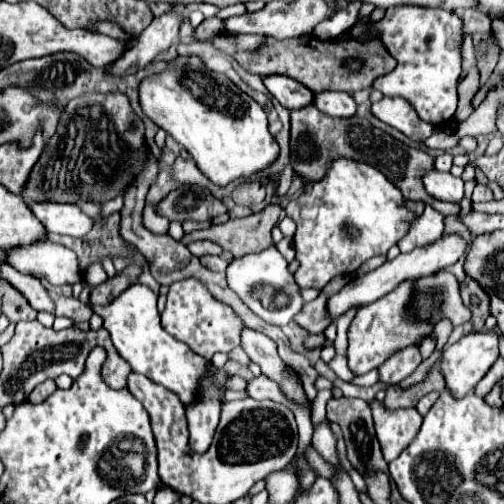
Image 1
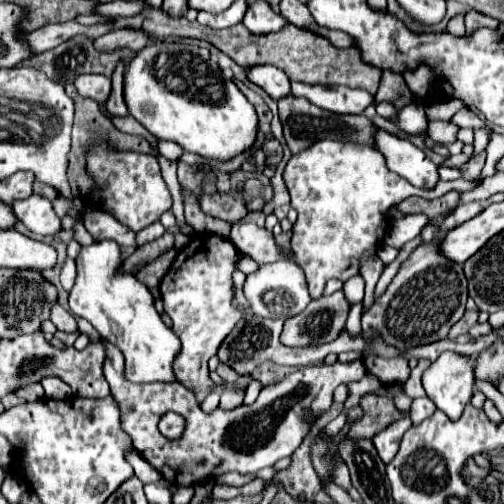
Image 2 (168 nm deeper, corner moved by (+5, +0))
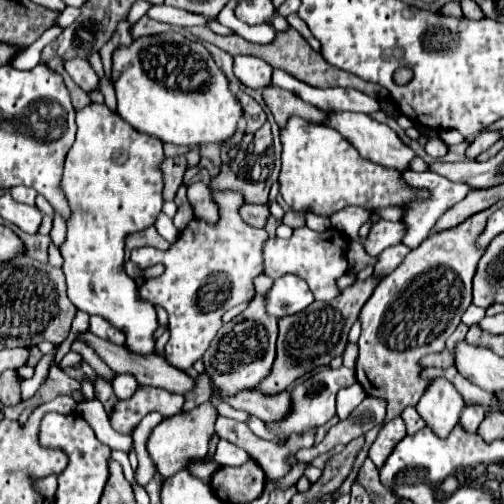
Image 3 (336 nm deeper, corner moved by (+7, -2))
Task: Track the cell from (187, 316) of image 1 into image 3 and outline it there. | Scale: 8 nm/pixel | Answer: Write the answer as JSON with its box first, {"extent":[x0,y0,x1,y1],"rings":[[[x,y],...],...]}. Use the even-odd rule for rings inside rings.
{"extent":[132,192,268,370],"rings":[[[214,192],[214,198],[220,204],[220,222],[216,226],[194,218],[166,252],[156,248],[132,250],[132,262],[140,268],[160,262],[166,266],[162,276],[146,280],[146,284],[140,288],[140,296],[152,304],[160,304],[168,312],[170,340],[166,342],[164,358],[168,358],[168,362],[180,370],[192,368],[194,362],[204,356],[212,338],[222,326],[222,314],[238,302],[244,302],[250,296],[252,280],[264,272],[262,242],[268,238],[268,234],[260,228],[248,226],[238,216],[238,208],[244,204],[238,192]],[[212,274],[224,274],[224,278],[228,278],[228,302],[224,302],[224,306],[216,306],[216,310],[200,310],[200,306],[196,306],[196,294],[200,294],[200,286],[204,286]]]}

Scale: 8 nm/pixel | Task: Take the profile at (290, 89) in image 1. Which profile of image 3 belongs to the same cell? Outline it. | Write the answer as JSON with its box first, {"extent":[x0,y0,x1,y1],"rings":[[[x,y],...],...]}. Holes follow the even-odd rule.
{"extent":[234,56,272,90],"rings":[[[236,56],[234,58],[234,74],[236,78],[254,90],[264,90],[272,84],[272,66],[256,56]]]}

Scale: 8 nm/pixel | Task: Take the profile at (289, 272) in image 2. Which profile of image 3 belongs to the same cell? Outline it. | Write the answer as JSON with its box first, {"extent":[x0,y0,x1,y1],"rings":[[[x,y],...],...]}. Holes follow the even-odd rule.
{"extent":[266,274,312,318],"rings":[[[284,274],[274,280],[272,288],[266,294],[266,310],[268,314],[282,318],[288,314],[298,314],[306,306],[312,304],[312,292],[302,278],[296,274]]]}

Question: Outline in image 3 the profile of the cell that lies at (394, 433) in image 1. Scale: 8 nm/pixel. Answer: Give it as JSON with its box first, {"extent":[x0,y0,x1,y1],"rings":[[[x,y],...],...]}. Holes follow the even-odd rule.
{"extent":[368,418,406,468],"rings":[[[394,418],[390,422],[384,424],[384,428],[380,430],[378,438],[374,440],[374,444],[370,446],[370,452],[368,456],[372,458],[372,462],[380,468],[388,456],[392,454],[392,450],[396,448],[396,444],[406,436],[406,426],[404,426],[404,420],[402,418]]]}

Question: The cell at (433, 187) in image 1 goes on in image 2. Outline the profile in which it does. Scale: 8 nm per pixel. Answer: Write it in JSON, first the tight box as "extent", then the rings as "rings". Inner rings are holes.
{"extent":[374,128,438,188],"rings":[[[378,128],[378,132],[374,132],[374,144],[378,144],[376,150],[384,156],[386,166],[410,184],[418,188],[432,188],[438,182],[434,162],[428,160],[426,154],[410,140]]]}

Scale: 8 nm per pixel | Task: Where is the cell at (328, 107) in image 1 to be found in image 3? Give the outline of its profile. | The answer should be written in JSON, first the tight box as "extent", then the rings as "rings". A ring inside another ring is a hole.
{"extent":[272,70,380,114],"rings":[[[274,70],[272,84],[278,86],[278,88],[294,92],[298,98],[306,100],[308,104],[312,104],[312,106],[316,106],[324,112],[350,110],[350,112],[372,114],[372,112],[380,110],[378,100],[372,98],[372,96],[366,96],[364,92],[358,92],[358,90],[352,90],[352,88],[326,88],[326,90],[314,88],[306,82],[296,80],[294,76],[286,74],[284,70]]]}

